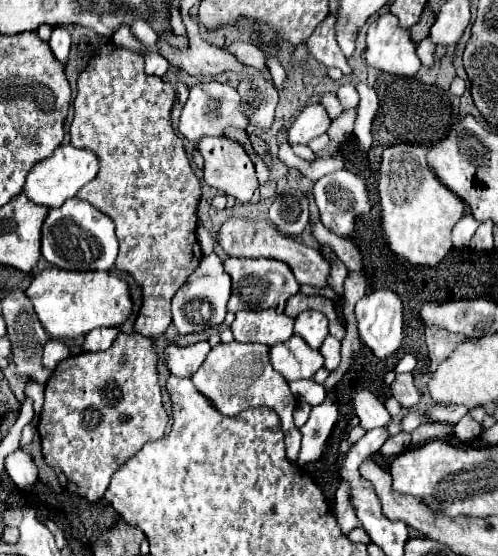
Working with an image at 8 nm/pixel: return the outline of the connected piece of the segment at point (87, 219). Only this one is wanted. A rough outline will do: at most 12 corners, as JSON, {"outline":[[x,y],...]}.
{"outline":[[71,197],[49,209],[41,255],[59,269],[109,271],[113,221]]}

